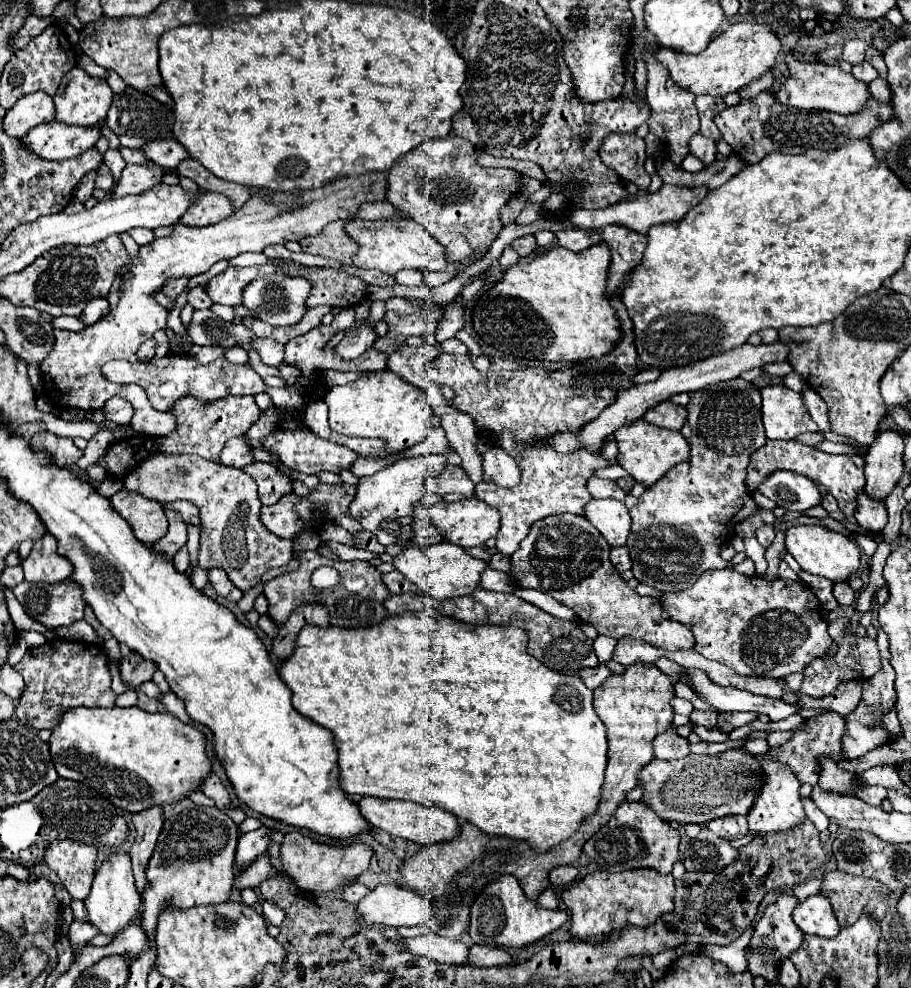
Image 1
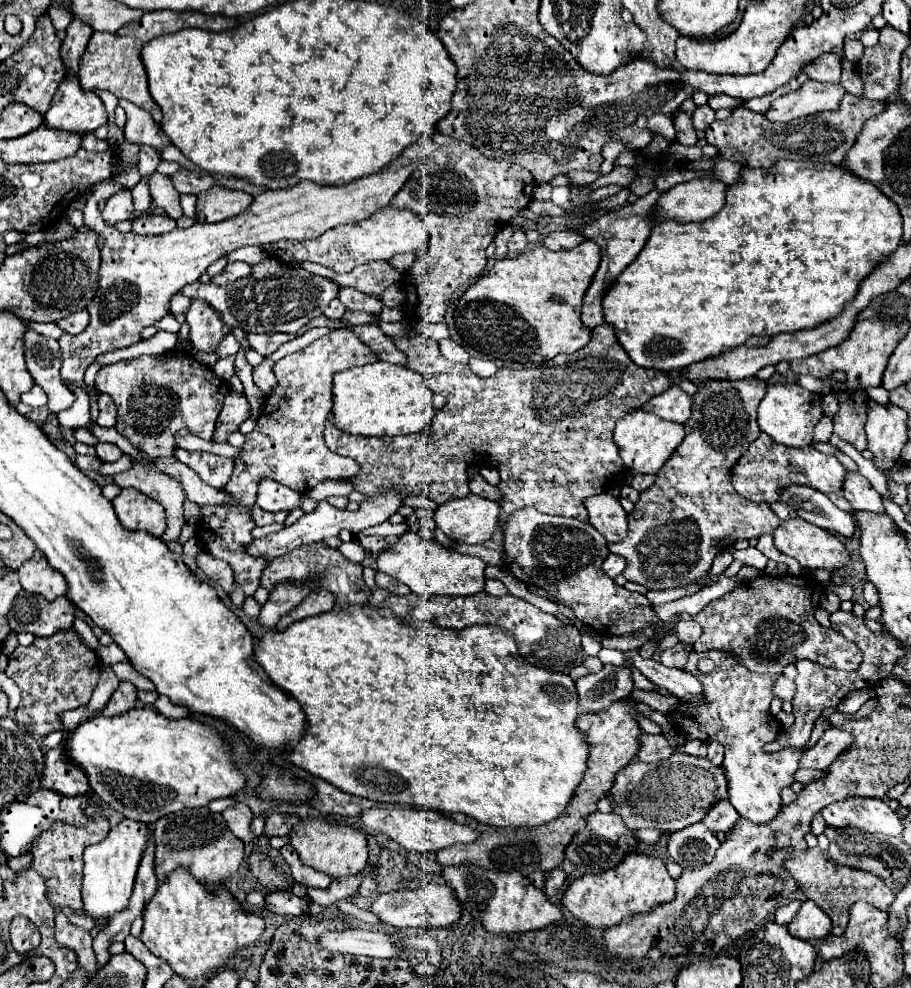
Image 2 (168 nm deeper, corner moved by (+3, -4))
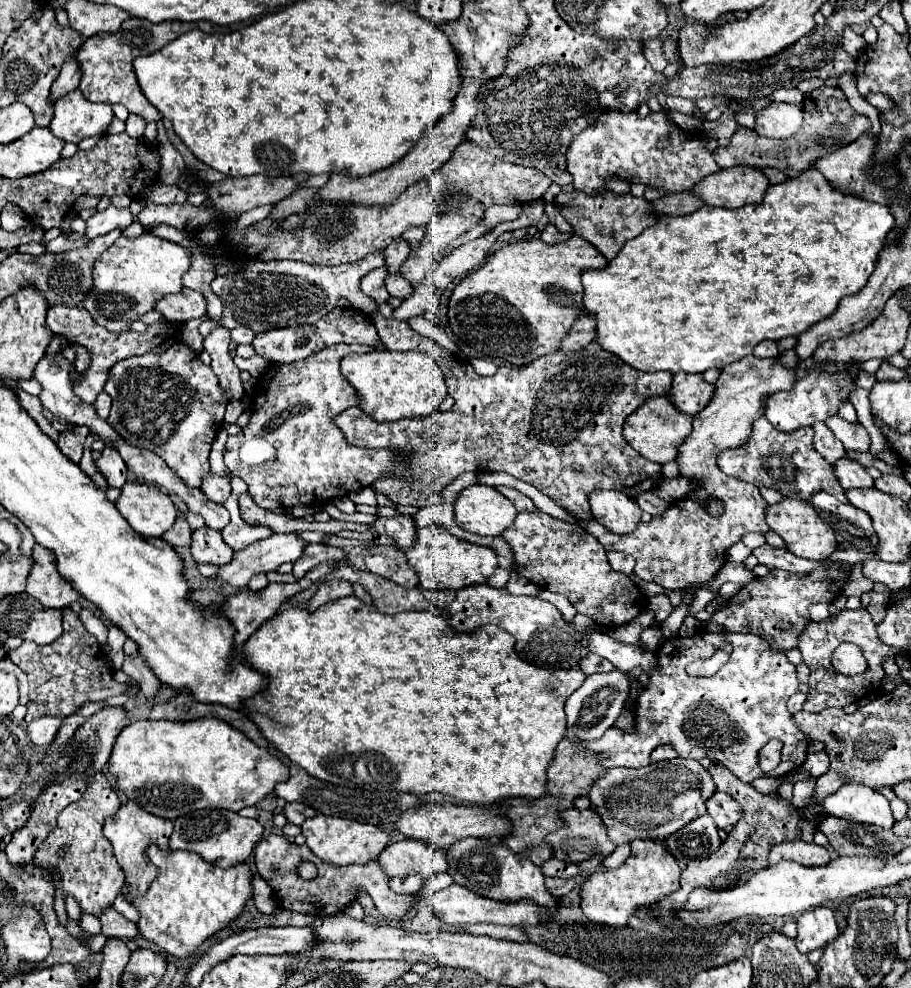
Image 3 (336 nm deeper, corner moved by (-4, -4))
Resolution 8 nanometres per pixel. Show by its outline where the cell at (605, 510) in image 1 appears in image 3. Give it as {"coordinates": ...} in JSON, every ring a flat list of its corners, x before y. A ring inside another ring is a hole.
{"coordinates":[[593,491,589,495,593,517,617,535,631,533,643,515,637,501,621,491]]}

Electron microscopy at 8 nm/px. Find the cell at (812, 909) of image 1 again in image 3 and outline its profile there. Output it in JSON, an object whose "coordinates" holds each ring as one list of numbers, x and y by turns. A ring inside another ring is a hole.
{"coordinates":[[817,907,803,913,797,919,795,945,801,953,809,953,813,949,825,947,827,943,833,941,835,935,839,935,839,927,831,909]]}

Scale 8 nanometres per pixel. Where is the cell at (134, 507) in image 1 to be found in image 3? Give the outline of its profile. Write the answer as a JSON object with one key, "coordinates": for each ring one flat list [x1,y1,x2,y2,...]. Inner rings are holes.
{"coordinates":[[125,483,115,507,143,537,161,537,177,517,169,495,149,483]]}

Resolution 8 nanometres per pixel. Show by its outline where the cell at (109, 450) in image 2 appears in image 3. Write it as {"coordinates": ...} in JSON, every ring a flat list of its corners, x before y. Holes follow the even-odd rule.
{"coordinates":[[105,447,103,455,95,461,95,465,101,471,101,475,107,479,109,487,121,489,123,483,127,481,127,467,125,467,123,459,119,457,119,453,115,453,115,449]]}

